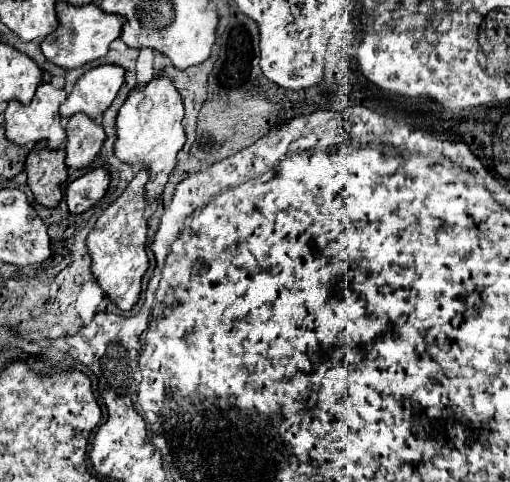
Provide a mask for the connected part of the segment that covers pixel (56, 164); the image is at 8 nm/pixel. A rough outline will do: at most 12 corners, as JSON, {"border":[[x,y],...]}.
{"border":[[39,141],[25,159],[35,201],[57,207],[67,181],[63,149]]}

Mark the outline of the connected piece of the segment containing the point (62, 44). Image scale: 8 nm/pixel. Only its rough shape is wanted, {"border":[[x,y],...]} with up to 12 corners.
{"border":[[59,1],[59,29],[43,39],[51,63],[77,69],[105,57],[121,15]]}

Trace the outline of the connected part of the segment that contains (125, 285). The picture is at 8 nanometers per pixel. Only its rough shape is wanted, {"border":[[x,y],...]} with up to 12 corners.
{"border":[[147,169],[99,215],[91,271],[123,311],[147,257]]}

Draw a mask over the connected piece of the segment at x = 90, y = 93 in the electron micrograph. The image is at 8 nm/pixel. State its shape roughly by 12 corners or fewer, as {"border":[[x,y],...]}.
{"border":[[117,65],[89,69],[61,117],[105,113],[123,85]]}

